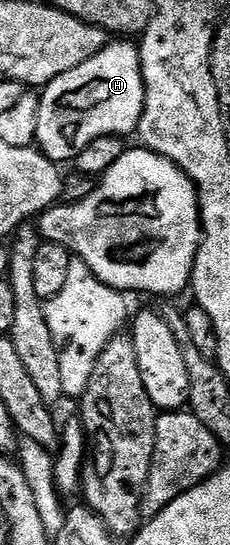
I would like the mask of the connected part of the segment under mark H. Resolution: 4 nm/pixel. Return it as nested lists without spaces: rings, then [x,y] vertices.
[[[133,42],[106,43],[99,54],[44,85],[40,98],[36,147],[51,161],[76,161],[77,155],[91,146],[95,138],[132,137],[143,118],[145,105],[141,49]]]

